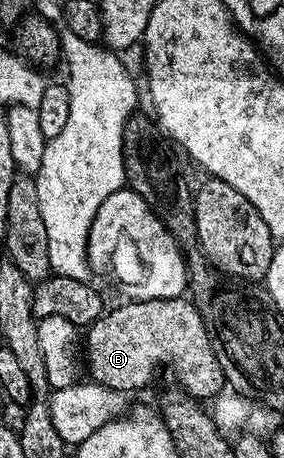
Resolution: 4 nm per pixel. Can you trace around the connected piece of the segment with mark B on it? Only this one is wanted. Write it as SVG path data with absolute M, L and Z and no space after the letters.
M181 296L172 299L140 299L126 300L123 306L114 311L103 313L84 334L84 362L90 365L89 377L101 382L110 390L142 390L154 378L154 373L161 366L168 365L172 373L178 377L177 385L195 400L213 400L223 393L226 377L220 368L220 360L216 360L216 352L212 352L212 340L208 336L208 328L204 328L204 320L189 297Z

